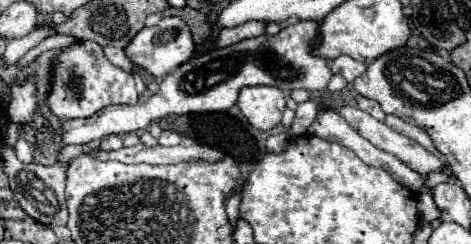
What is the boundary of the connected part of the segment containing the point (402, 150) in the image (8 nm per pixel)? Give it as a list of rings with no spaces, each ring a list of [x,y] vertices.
[[[343,107],[339,113],[349,121],[349,125],[359,135],[369,139],[377,149],[399,157],[405,165],[409,165],[419,175],[427,175],[431,171],[441,171],[445,167],[437,155],[433,155],[427,149],[423,149],[421,145],[417,145],[417,141],[393,131],[383,121],[377,121],[375,117],[361,111],[359,107]]]

